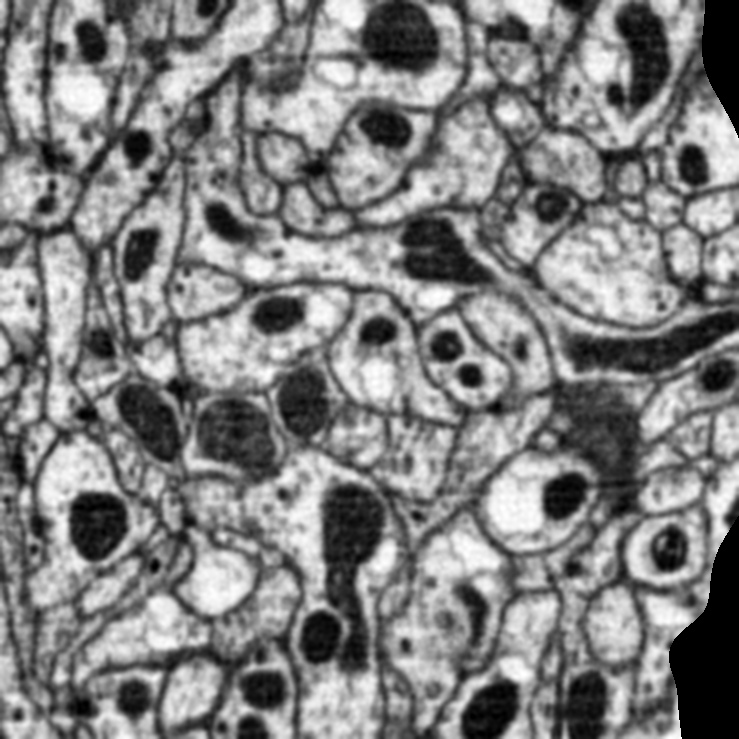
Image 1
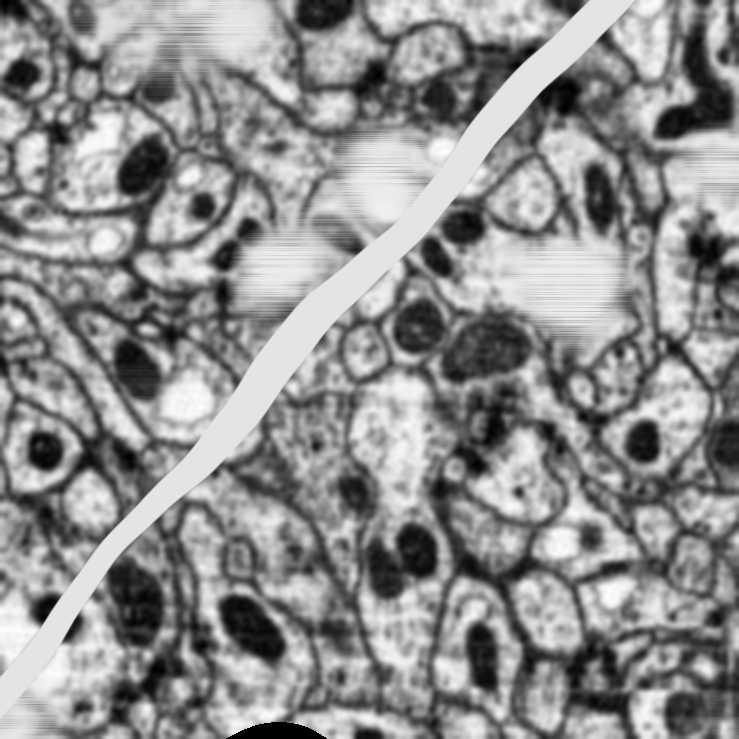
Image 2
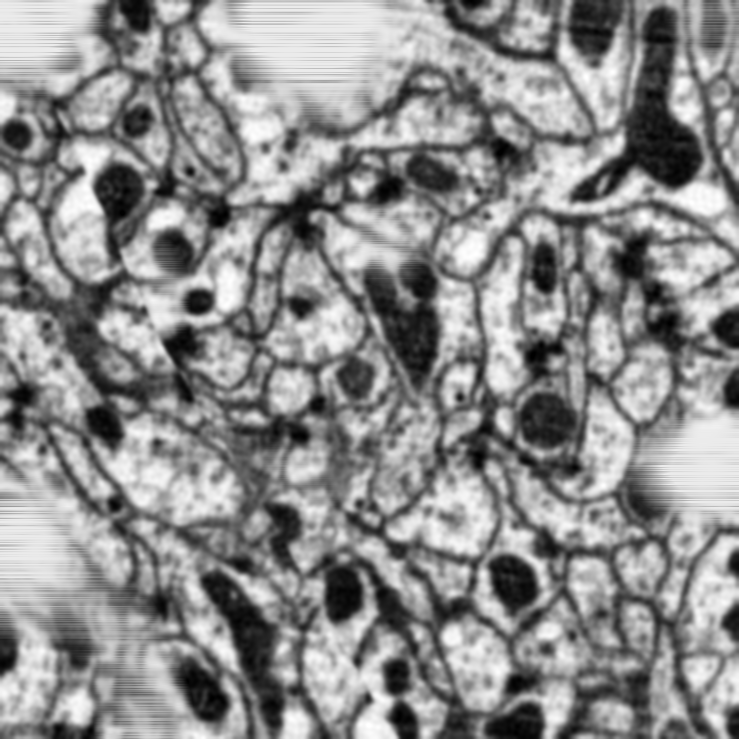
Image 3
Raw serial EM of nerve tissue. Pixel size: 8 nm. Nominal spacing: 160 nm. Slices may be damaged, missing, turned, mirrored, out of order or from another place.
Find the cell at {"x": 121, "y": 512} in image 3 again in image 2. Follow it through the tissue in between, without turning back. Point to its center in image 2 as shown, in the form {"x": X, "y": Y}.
{"x": 63, "y": 344}

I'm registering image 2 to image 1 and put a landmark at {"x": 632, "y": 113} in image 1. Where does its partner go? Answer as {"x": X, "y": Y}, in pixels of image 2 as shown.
{"x": 78, "y": 14}

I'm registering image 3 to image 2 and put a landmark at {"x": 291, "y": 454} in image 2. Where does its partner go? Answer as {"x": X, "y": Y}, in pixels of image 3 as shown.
{"x": 232, "y": 512}

